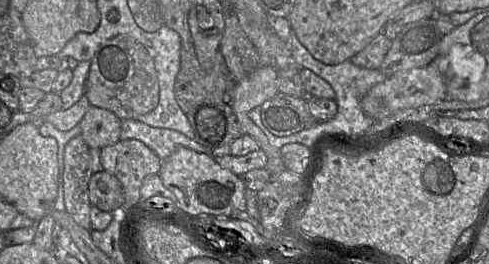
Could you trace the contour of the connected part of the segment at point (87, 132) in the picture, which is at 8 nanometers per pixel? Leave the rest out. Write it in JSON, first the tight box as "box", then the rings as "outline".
{"box":[80,106,121,149],"outline":[[[90,106],[80,128],[80,135],[89,148],[102,149],[119,141],[121,120],[109,110]]]}

